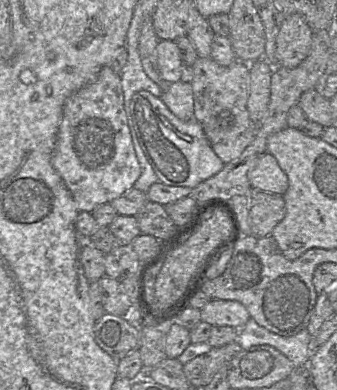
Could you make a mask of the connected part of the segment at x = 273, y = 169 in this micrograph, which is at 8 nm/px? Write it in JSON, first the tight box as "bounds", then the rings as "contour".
{"bounds":[249,152,288,195],"contour":[[[264,152],[255,161],[249,171],[249,183],[252,190],[263,190],[283,195],[288,189],[288,177],[279,166],[276,158]]]}

